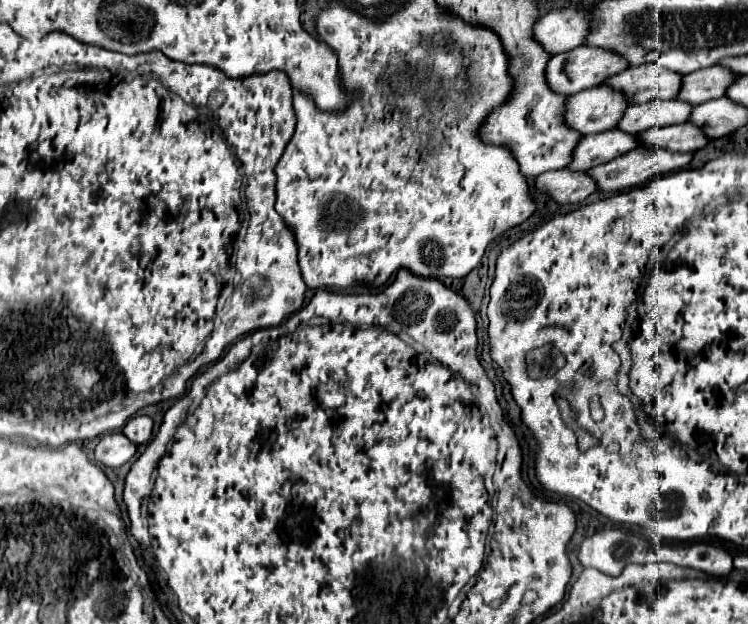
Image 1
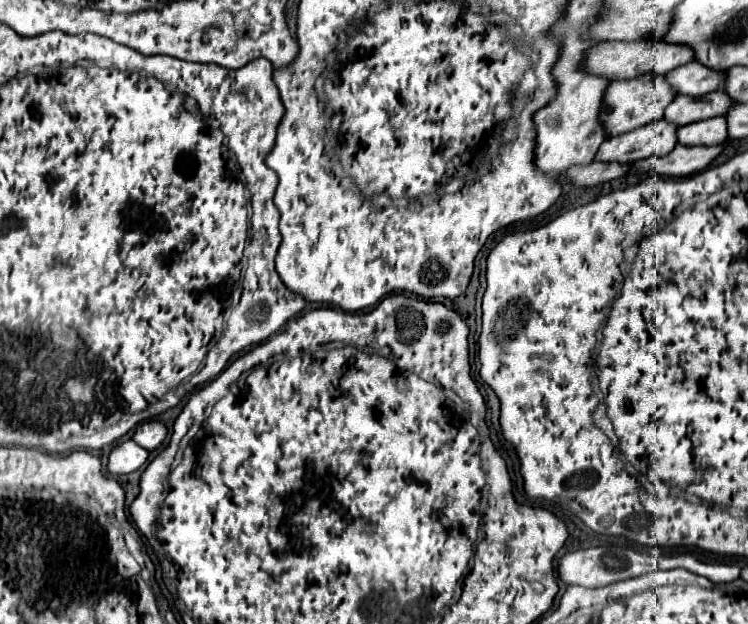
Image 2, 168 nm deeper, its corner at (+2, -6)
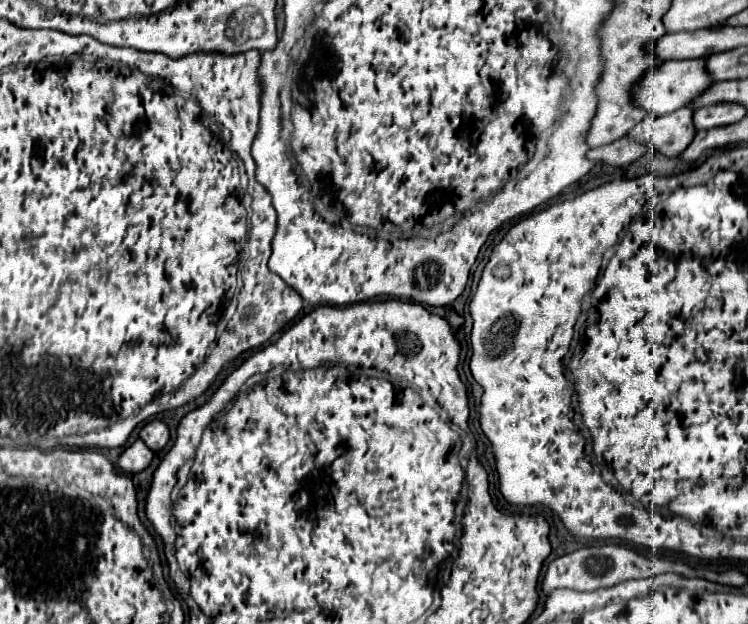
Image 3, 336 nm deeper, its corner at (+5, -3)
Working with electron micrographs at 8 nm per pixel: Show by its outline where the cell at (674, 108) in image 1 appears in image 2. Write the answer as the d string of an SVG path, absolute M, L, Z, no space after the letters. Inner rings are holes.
M721 90L709 92L703 98L691 98L691 96L677 96L667 108L665 108L665 120L677 126L701 122L713 116L723 116L723 108L729 108L731 100L723 96Z

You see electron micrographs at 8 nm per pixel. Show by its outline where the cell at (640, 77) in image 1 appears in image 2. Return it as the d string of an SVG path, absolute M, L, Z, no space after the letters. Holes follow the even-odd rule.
M689 62L683 64L671 72L665 74L665 80L671 84L673 92L685 94L685 96L705 96L713 90L719 90L719 84L723 84L723 72L707 72L701 64Z

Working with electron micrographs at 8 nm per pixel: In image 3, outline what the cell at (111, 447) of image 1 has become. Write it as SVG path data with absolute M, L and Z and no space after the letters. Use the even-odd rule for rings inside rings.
M138 439L120 455L120 467L126 473L140 473L152 463L152 457L154 451L142 439Z

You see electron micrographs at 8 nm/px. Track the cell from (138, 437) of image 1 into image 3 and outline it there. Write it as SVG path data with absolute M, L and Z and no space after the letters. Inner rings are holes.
M150 421L148 425L142 427L140 431L140 439L152 449L152 451L160 451L166 447L166 443L170 441L170 429L166 423L162 421Z

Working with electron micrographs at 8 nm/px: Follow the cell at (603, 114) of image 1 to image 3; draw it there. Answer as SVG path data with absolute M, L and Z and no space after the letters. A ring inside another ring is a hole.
M700 57L690 61L666 61L664 65L650 69L644 75L644 79L636 83L636 89L634 89L636 103L652 111L654 115L666 115L680 107L686 107L688 103L692 103L692 99L700 97L704 91L708 91L708 87L714 85L714 79L704 65L706 65L706 57Z

